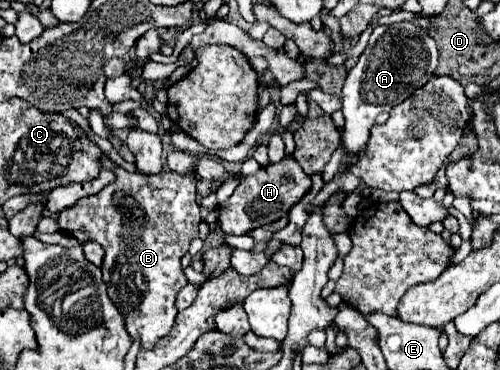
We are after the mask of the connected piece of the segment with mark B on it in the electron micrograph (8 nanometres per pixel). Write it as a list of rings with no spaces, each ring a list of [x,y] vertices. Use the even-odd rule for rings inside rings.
[[[124,168],[116,170],[116,180],[102,188],[98,194],[78,200],[74,206],[58,212],[58,226],[62,232],[74,236],[80,242],[94,240],[104,248],[102,278],[108,286],[108,296],[114,306],[120,310],[126,330],[132,332],[132,338],[140,340],[142,350],[152,350],[160,338],[164,338],[176,320],[176,296],[182,286],[188,284],[180,258],[188,252],[190,242],[198,236],[200,224],[200,204],[196,194],[196,176],[194,174],[142,174],[126,172]]]

